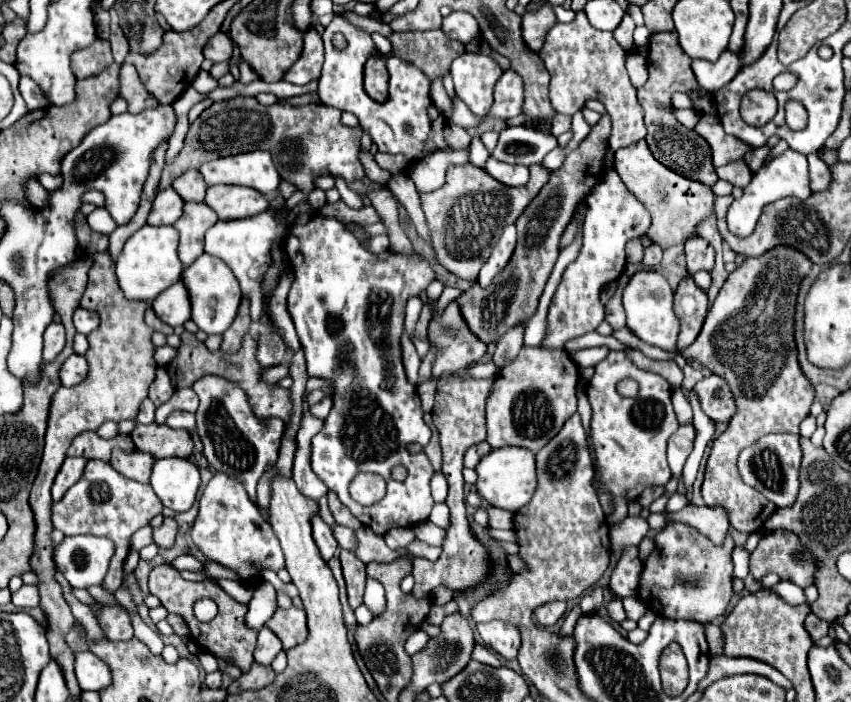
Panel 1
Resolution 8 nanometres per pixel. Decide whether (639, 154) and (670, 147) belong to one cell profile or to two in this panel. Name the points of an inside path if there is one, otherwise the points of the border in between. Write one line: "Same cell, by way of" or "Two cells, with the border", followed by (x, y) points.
Two cells, with the border (645, 139), (653, 156), (659, 162), (662, 162), (662, 165), (674, 170), (674, 173), (678, 173), (682, 177), (692, 179), (692, 181)

